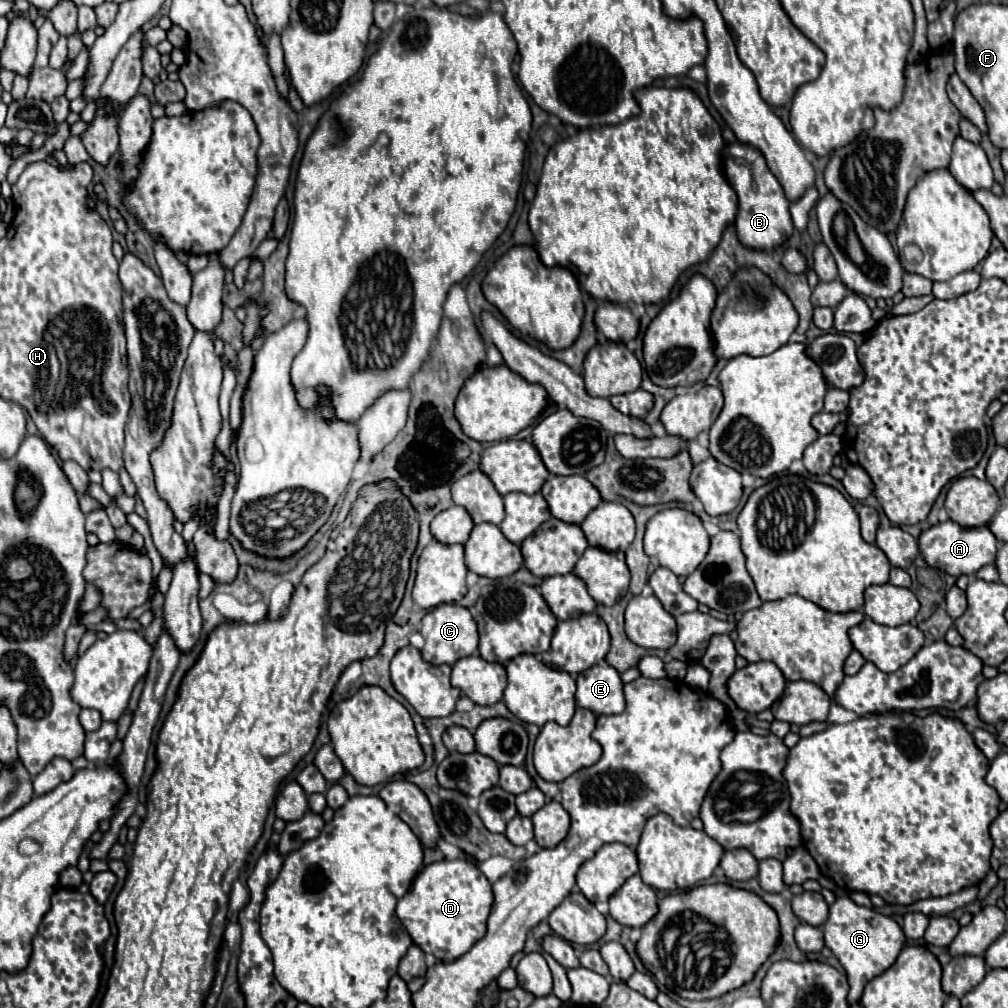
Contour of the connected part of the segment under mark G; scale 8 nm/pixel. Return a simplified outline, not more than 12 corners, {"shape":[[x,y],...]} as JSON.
{"shape":[[838,897],[822,925],[850,1005],[906,943],[892,917]]}

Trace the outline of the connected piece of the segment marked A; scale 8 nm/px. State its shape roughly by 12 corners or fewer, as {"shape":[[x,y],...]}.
{"shape":[[944,521],[924,529],[924,561],[952,577],[994,563],[996,539],[982,527]]}

